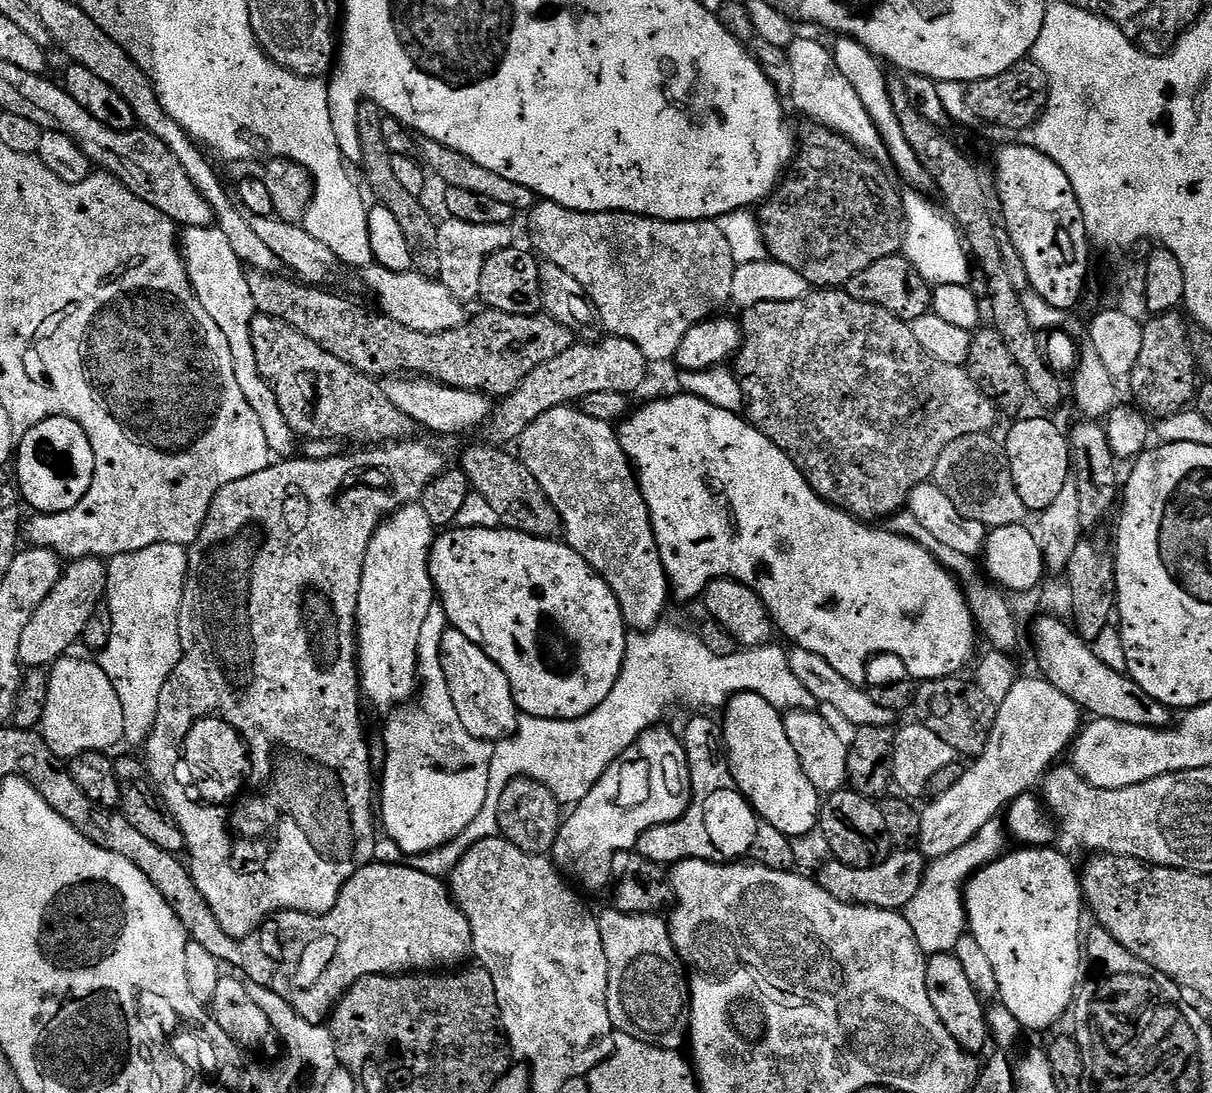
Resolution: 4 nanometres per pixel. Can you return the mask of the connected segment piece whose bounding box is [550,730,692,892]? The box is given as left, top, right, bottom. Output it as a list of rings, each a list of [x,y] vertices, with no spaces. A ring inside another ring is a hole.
[[[660,731],[645,732],[626,749],[561,823],[551,859],[565,877],[573,876],[592,892],[602,891],[611,882],[612,859],[619,852],[631,853],[646,830],[681,819],[692,801],[692,779],[683,743]]]

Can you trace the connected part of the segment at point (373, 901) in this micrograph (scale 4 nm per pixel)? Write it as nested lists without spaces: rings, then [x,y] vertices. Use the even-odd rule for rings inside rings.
[[[61,761],[54,764],[36,764],[32,768],[32,776],[36,776],[36,783],[44,792],[48,792],[46,802],[52,800],[50,806],[56,804],[54,810],[60,808],[58,814],[64,812],[62,818],[72,816],[77,826],[80,824],[80,832],[90,842],[94,842],[102,850],[110,854],[118,854],[118,858],[126,858],[126,862],[134,862],[138,870],[166,898],[168,905],[178,914],[178,918],[188,930],[188,935],[195,943],[205,947],[209,954],[214,954],[214,958],[220,961],[221,965],[233,964],[240,973],[249,981],[253,980],[260,988],[269,988],[276,996],[281,996],[285,1000],[287,1007],[293,1013],[302,1011],[304,1016],[310,1020],[319,1020],[322,1025],[325,1023],[320,1019],[320,1015],[328,1020],[329,1015],[324,1013],[327,1009],[330,1012],[340,1003],[340,997],[352,987],[356,981],[364,976],[387,976],[389,974],[432,974],[437,970],[452,970],[463,962],[467,956],[473,955],[472,931],[470,922],[466,914],[458,907],[447,883],[444,884],[436,876],[431,876],[428,872],[419,872],[416,868],[403,868],[400,864],[379,864],[373,862],[364,868],[351,873],[348,881],[344,883],[344,888],[336,899],[336,905],[328,912],[328,917],[322,922],[322,929],[328,934],[328,948],[340,948],[336,952],[336,960],[332,960],[332,968],[320,976],[320,984],[316,980],[308,980],[308,948],[312,948],[312,940],[316,940],[314,929],[317,927],[314,915],[307,912],[278,912],[275,916],[268,917],[264,921],[258,934],[247,936],[244,940],[236,940],[214,918],[214,910],[206,902],[202,890],[198,890],[194,884],[194,878],[189,872],[189,865],[175,852],[162,850],[162,846],[154,846],[145,838],[139,830],[134,830],[130,822],[124,817],[123,811],[111,808],[101,808],[90,802],[86,794],[78,789],[78,782],[68,772],[67,767],[62,766]]]

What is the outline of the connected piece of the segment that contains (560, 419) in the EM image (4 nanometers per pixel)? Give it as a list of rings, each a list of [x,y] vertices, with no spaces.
[[[565,406],[539,416],[521,434],[518,447],[519,459],[523,460],[526,470],[534,474],[538,486],[542,486],[546,498],[550,498],[554,510],[558,510],[567,544],[582,554],[597,573],[615,588],[629,629],[655,628],[661,623],[663,616],[660,615],[670,601],[670,585],[648,507],[640,493],[640,481],[636,478],[632,461],[622,450],[617,429],[611,423],[582,414],[577,406]]]

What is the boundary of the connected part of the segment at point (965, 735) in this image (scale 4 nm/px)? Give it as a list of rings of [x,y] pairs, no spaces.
[[[964,678],[923,681],[914,692],[914,712],[920,715],[917,716],[919,723],[934,730],[934,734],[961,757],[975,758],[984,753],[988,744],[992,724],[996,721],[997,705],[992,704],[978,683],[967,684],[960,679]]]

